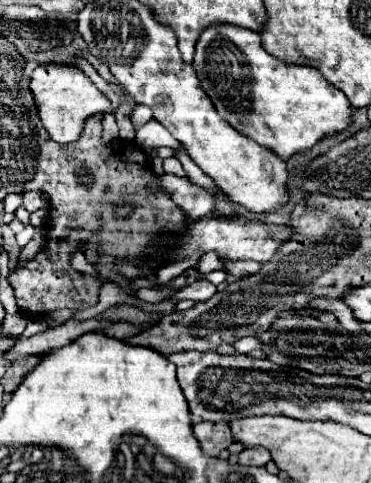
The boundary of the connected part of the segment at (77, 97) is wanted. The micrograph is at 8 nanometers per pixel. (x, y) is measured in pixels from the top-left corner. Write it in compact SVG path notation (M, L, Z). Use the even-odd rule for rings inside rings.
M73 63L39 65L31 75L31 91L39 117L57 143L71 143L81 135L83 121L97 113L111 113L111 101L95 87L95 83Z

